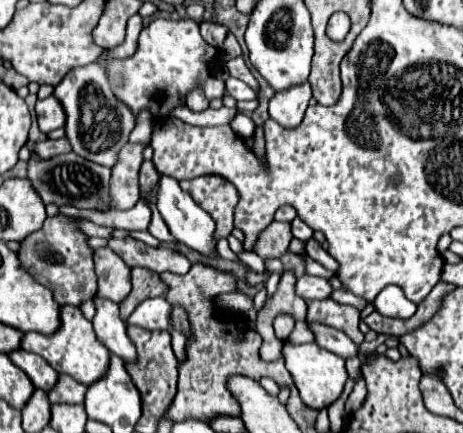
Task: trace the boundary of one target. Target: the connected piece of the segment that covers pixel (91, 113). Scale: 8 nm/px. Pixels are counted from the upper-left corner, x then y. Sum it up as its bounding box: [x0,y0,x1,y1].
[53,63,135,167]

